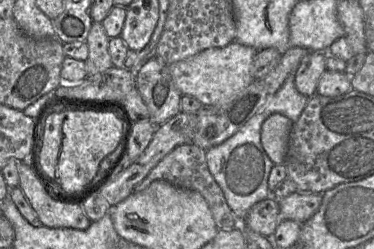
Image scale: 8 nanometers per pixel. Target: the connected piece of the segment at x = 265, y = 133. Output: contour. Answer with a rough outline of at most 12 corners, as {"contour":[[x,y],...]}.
{"contour":[[279,113],[262,124],[261,143],[275,165],[285,162],[293,124]]}

